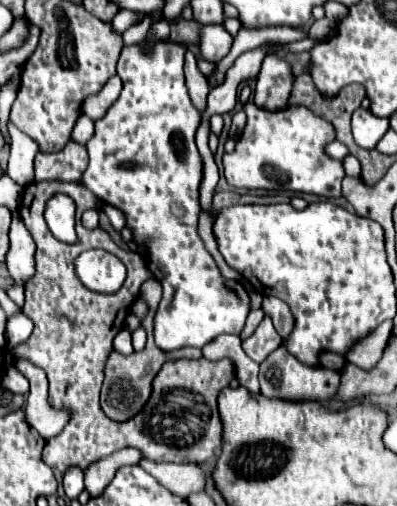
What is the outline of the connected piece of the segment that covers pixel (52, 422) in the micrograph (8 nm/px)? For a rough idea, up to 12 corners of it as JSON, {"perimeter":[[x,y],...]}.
{"perimeter":[[27,360],[17,368],[29,378],[27,422],[43,436],[57,436],[69,420],[47,404],[47,376]]}

